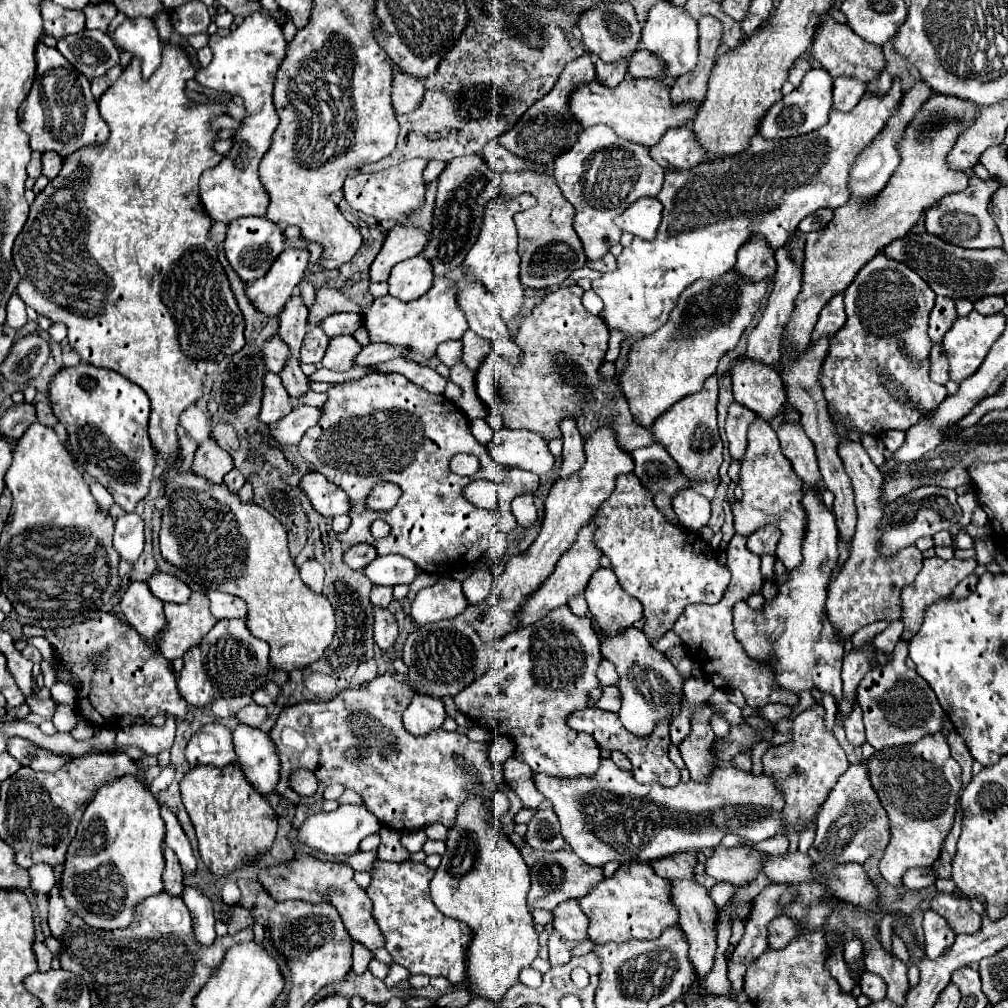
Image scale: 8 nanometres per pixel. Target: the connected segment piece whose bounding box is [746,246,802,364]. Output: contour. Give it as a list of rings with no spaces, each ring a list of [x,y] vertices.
[[[786,246],[776,250],[776,262],[778,266],[774,274],[774,288],[768,298],[768,306],[764,308],[764,314],[758,326],[748,336],[748,350],[746,350],[748,358],[762,360],[764,364],[776,364],[780,360],[780,334],[784,330],[784,324],[790,318],[790,310],[794,308],[794,298],[798,296],[802,286],[802,262],[792,262],[790,254],[786,254]]]

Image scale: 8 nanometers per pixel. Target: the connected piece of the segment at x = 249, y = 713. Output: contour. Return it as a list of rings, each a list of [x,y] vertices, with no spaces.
[[[250,704],[250,706],[244,706],[242,710],[238,710],[238,714],[234,714],[234,718],[246,726],[260,726],[266,720],[266,708],[258,706],[258,704]]]

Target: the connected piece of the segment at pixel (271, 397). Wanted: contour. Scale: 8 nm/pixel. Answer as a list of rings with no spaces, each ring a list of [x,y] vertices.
[[[268,372],[262,382],[264,382],[264,394],[262,394],[262,410],[258,414],[258,420],[262,424],[274,424],[278,418],[286,416],[292,408],[288,404],[288,394],[278,374]]]

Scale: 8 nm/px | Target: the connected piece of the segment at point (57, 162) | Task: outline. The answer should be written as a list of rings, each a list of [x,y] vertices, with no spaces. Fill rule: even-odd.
[[[46,152],[42,154],[42,174],[48,178],[48,180],[54,180],[62,170],[62,158],[54,152]]]

